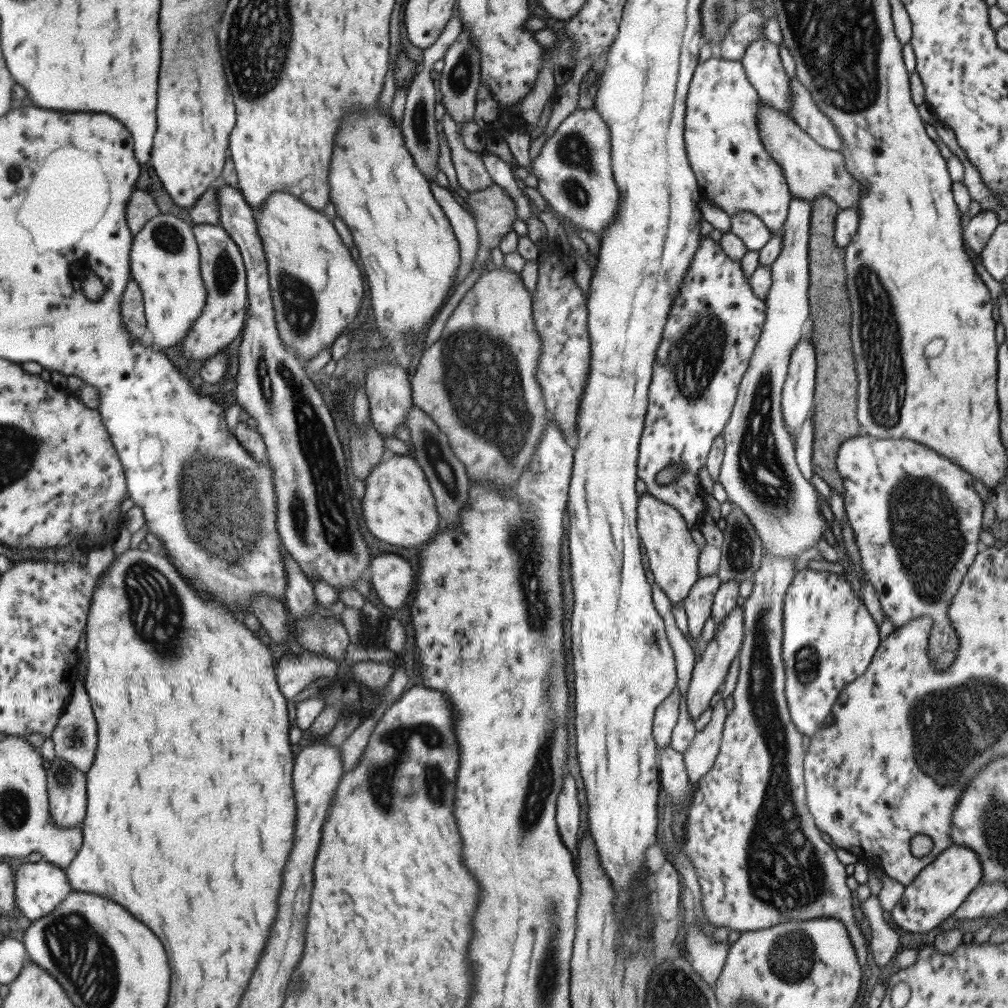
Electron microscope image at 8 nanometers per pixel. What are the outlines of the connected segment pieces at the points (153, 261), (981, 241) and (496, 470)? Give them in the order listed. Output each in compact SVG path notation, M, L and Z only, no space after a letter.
M168 213L154 217L132 236L128 260L130 279L136 282L143 296L146 339L158 349L171 350L182 344L191 324L199 316L205 304L205 287L192 228Z
M980 210L962 228L962 242L969 250L979 254L997 226L997 215L993 211Z
M492 269L482 273L475 279L473 286L453 308L451 315L447 318L440 336L422 352L419 363L414 373L409 377L412 402L418 406L435 423L438 430L445 434L447 442L455 455L455 458L463 464L469 482L491 481L497 491L512 491L512 484L520 475L520 472L528 465L535 445L543 434L543 427L549 422L549 415L542 399L542 390L539 388L536 378L536 364L540 353L540 338L534 329L530 295L521 283L520 275L509 269Z

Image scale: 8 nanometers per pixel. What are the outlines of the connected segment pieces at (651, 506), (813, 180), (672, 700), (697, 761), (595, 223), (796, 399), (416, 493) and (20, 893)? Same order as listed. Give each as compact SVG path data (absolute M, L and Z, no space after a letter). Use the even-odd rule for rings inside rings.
M645 492L638 496L636 502L636 531L638 541L646 552L654 583L665 593L672 606L677 605L699 578L696 568L700 551L693 543L683 517L672 506Z
M763 103L756 112L756 127L764 149L771 155L784 177L784 185L789 189L791 198L813 201L815 198L829 198L839 209L856 207L861 200L863 187L855 181L845 168L840 151L825 150L806 132L803 132L791 118Z
M675 686L654 711L652 718L652 737L656 748L668 746L672 728L676 725L679 716L680 690Z
M720 699L712 708L711 719L701 731L695 733L689 746L682 752L685 774L690 782L695 784L713 766L726 716L724 700Z
M576 108L570 113L543 143L537 158L530 160L525 147L525 135L523 129L511 127L502 134L502 139L507 143L508 149L518 167L530 168L531 174L537 179L537 191L540 196L549 203L557 215L565 216L577 228L577 230L589 231L598 237L602 237L607 226L613 222L618 209L619 191L615 187L615 179L611 175L610 144L607 144L609 131L607 125L600 119L597 111L591 109Z
M806 329L791 351L780 392L782 421L789 436L798 430L812 410L815 359L815 351Z
M394 454L370 468L364 480L363 498L356 503L356 508L375 538L405 548L425 545L434 537L441 522L423 471L411 456L405 455Z
M47 861L21 863L13 872L14 901L21 914L31 920L53 912L71 891L64 869Z

